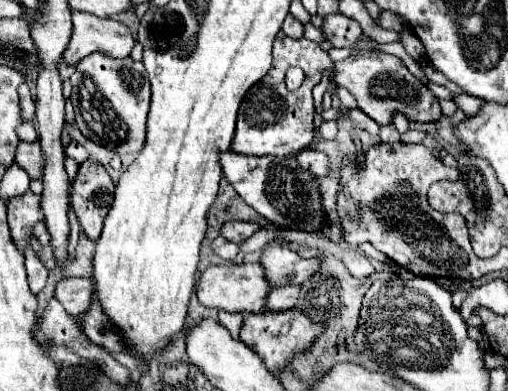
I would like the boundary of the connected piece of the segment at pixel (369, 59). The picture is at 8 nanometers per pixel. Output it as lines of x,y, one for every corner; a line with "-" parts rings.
354,50
346,60
334,64
334,82
356,98
358,108
380,126
390,124
392,112
404,112
410,120
432,122
440,118
438,98
402,64
398,56
376,50

